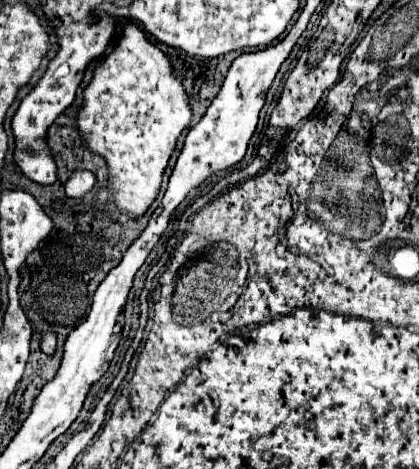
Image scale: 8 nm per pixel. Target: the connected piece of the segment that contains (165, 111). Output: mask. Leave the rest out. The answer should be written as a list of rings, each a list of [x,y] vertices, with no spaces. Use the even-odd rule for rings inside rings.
[[[126,23],[122,33],[116,39],[114,51],[94,69],[90,85],[84,89],[84,101],[78,109],[78,133],[82,143],[96,155],[104,157],[108,165],[108,185],[98,189],[96,205],[100,211],[106,211],[106,205],[114,205],[120,211],[130,213],[132,219],[142,217],[152,201],[158,197],[158,189],[162,183],[162,173],[168,165],[168,159],[174,151],[176,139],[182,129],[186,129],[192,121],[192,109],[188,101],[188,93],[182,85],[182,79],[176,77],[172,61],[166,53],[162,53],[156,45],[152,45],[146,33],[136,23]]]

